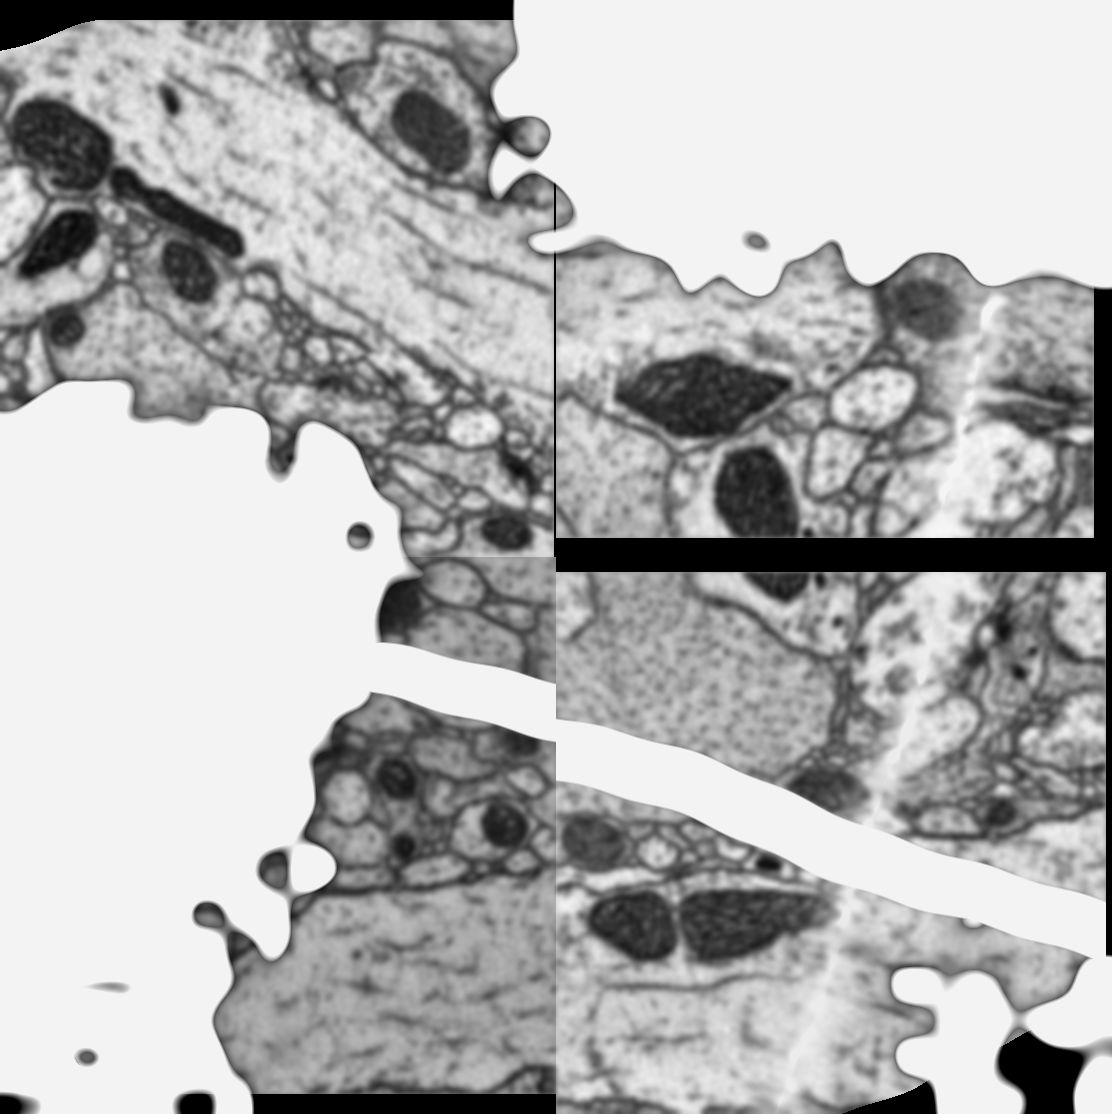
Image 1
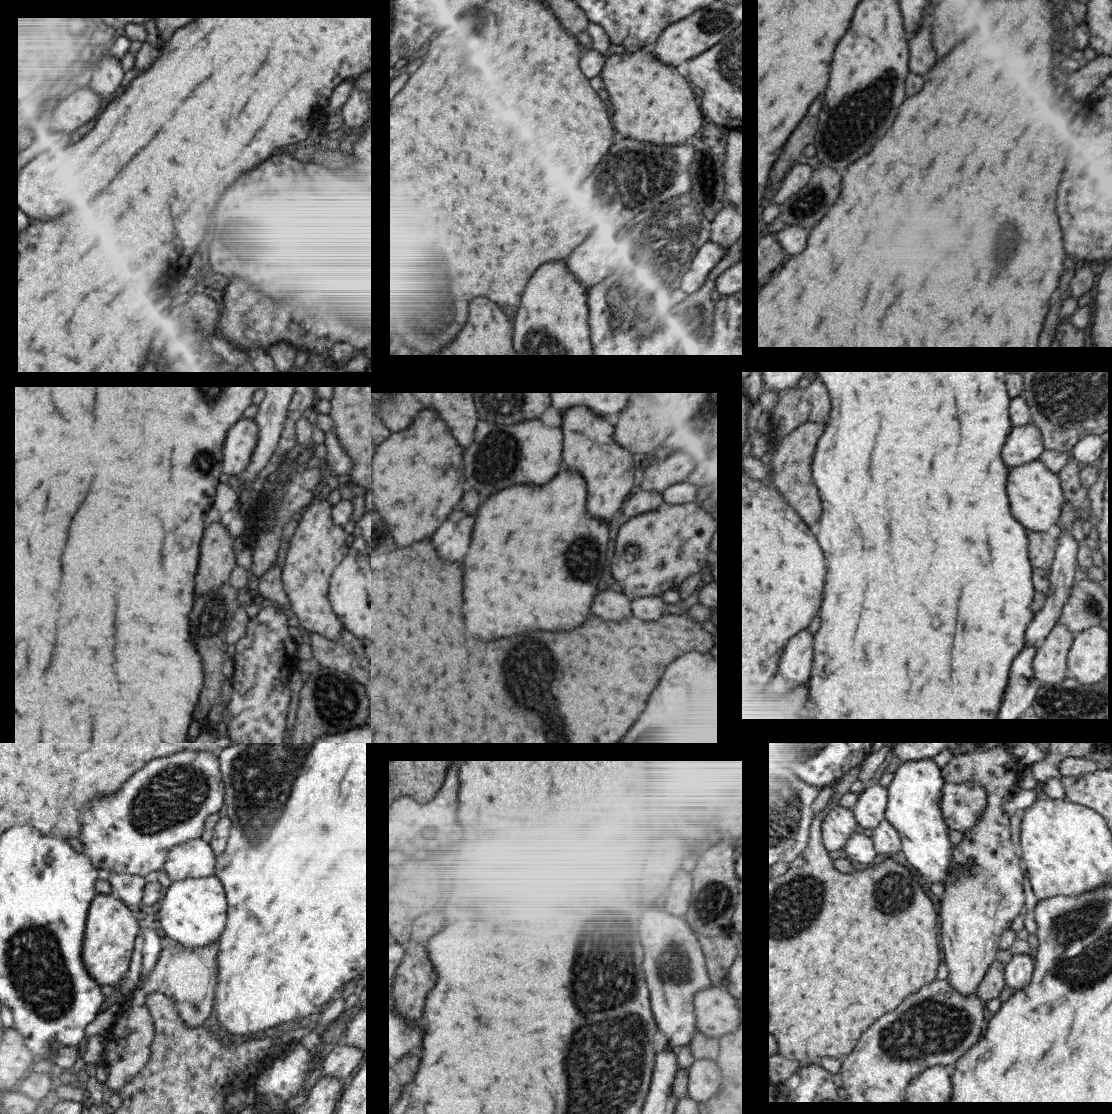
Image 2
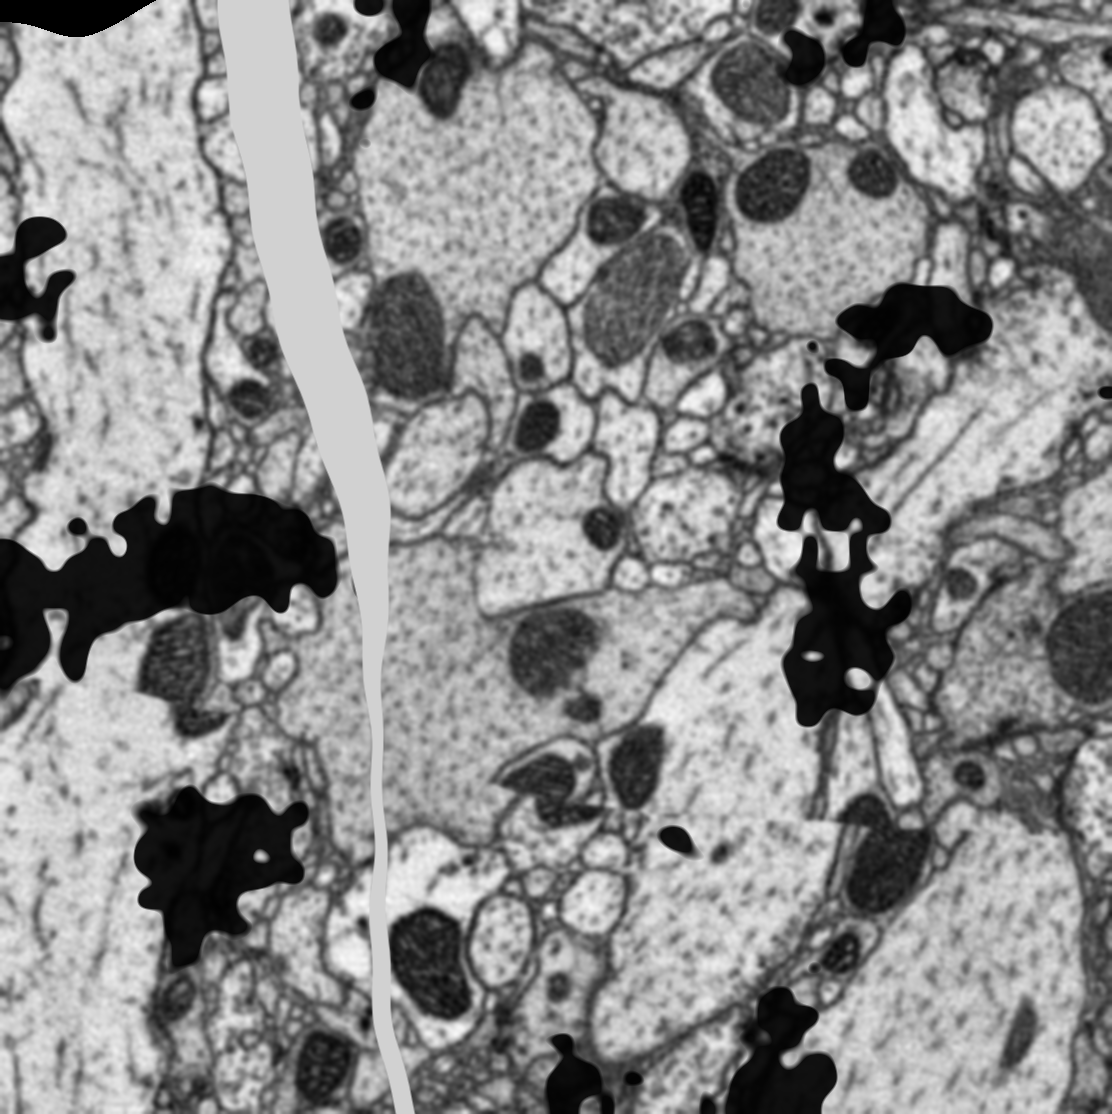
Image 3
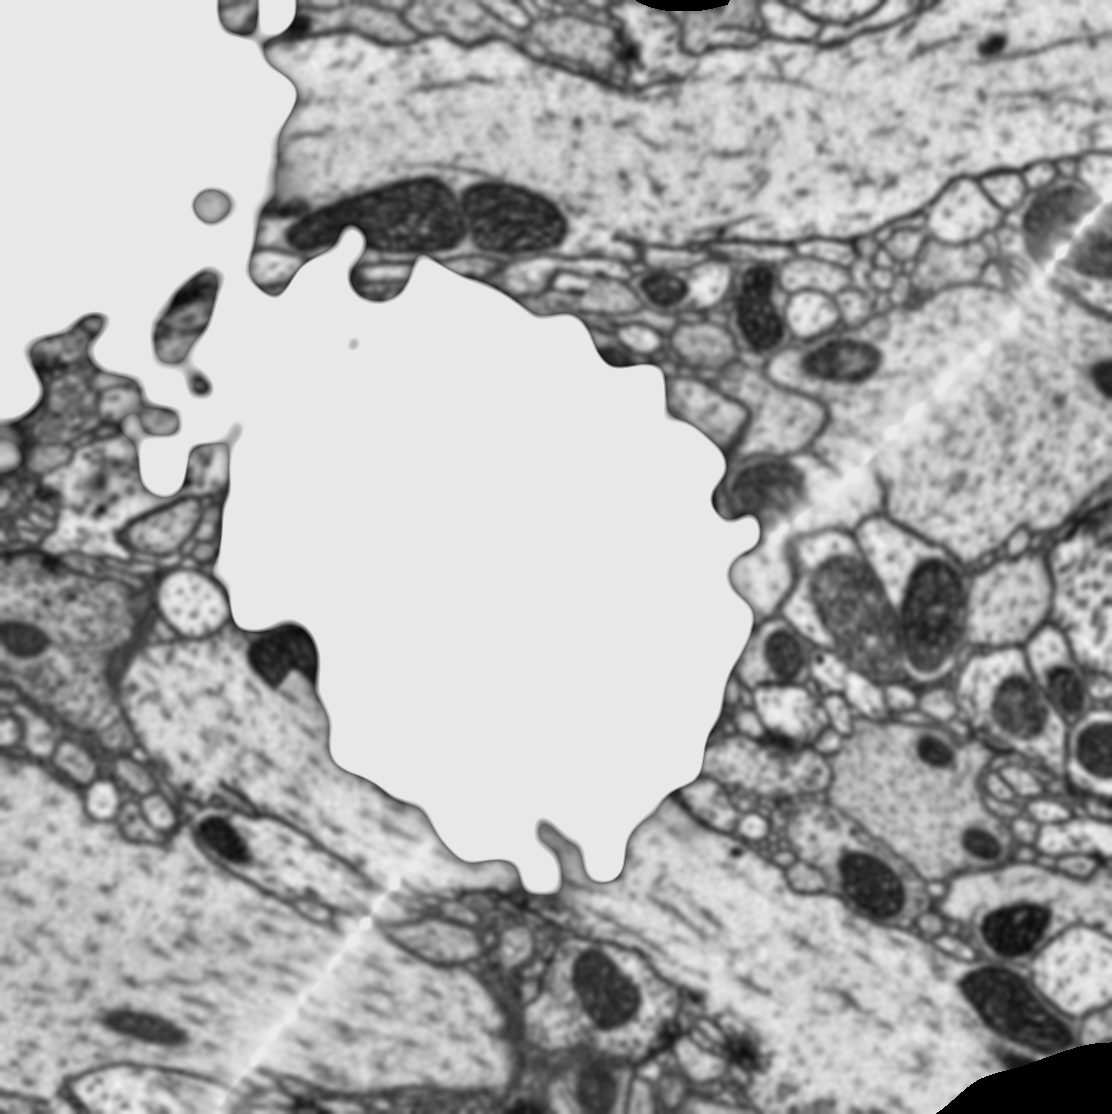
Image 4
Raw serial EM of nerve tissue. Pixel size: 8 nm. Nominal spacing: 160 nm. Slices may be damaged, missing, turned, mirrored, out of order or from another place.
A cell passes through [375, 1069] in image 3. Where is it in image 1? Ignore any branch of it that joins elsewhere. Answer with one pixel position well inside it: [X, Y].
[1027, 577]

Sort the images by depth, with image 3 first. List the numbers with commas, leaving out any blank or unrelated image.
3, 2, 4, 1

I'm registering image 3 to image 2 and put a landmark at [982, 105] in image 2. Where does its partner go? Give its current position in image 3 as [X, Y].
[1004, 863]

